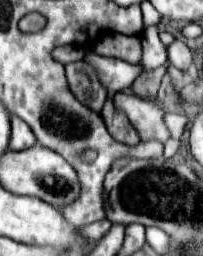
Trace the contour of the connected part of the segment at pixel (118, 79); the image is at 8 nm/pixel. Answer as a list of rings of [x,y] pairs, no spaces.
[[[88,52],[84,60],[90,62],[98,70],[100,82],[108,88],[108,98],[112,98],[122,88],[130,86],[144,72],[144,68],[140,64],[128,64],[124,60],[104,58],[94,52]]]

